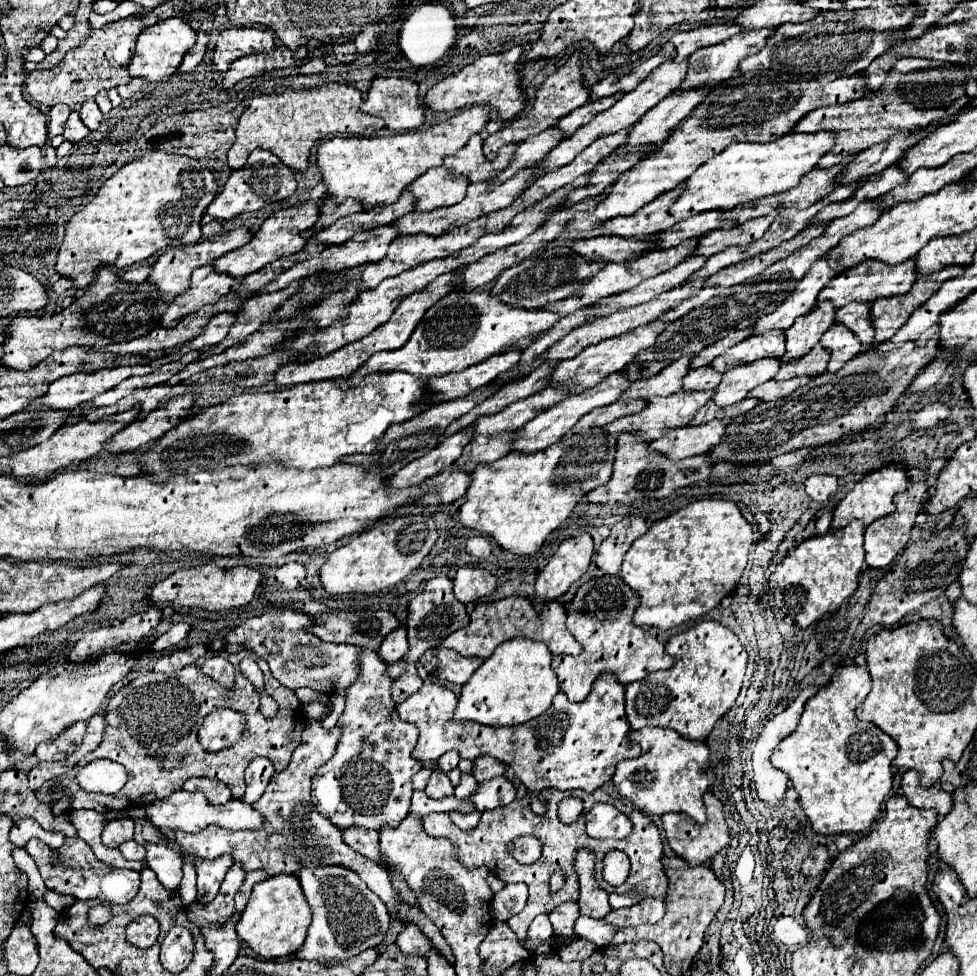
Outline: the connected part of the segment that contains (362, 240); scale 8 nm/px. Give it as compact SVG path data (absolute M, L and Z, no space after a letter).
M377 226L375 230L369 230L369 232L361 232L357 236L353 236L351 240L339 244L339 246L327 246L327 254L321 254L321 256L315 256L311 260L303 260L303 262L297 262L293 264L291 268L283 270L279 274L279 278L275 278L273 282L269 282L263 290L257 290L257 294L269 294L269 292L277 292L277 290L283 290L287 288L293 280L301 280L309 274L315 274L319 270L347 270L347 268L353 268L353 266L363 266L367 262L377 262L381 260L385 254L387 254L387 246L389 242L397 236L397 230L393 226Z

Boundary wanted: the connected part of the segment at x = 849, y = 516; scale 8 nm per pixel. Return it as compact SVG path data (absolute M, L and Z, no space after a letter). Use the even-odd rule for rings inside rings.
M883 466L881 470L869 472L869 474L867 474L861 482L857 482L855 488L839 502L839 506L837 506L835 512L833 512L831 528L833 528L833 530L843 528L843 526L847 526L851 520L861 520L865 526L869 526L873 520L883 518L883 516L895 512L893 496L895 496L897 492L903 492L907 486L909 486L909 478L907 478L907 474L905 474L903 468Z

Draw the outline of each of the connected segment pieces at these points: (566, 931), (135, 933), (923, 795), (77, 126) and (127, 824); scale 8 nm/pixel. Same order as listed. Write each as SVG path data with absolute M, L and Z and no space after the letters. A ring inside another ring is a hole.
M563 902L559 908L555 908L551 914L551 924L553 924L553 936L555 938L573 938L575 930L573 924L579 918L579 906L577 902Z
M139 916L127 926L127 942L147 949L159 938L159 922L153 916Z
M909 770L903 774L901 788L905 792L905 798L915 808L933 808L939 816L945 816L953 808L951 796L947 796L947 792L943 792L939 786L921 788L919 786L919 774L915 770Z
M71 112L69 120L67 120L67 124L65 124L65 132L63 132L65 140L79 142L79 140L81 140L81 138L85 138L87 134L89 134L89 130L87 130L87 126L81 122L79 112Z
M121 818L121 820L109 822L101 834L103 844L107 848L119 848L119 844L133 840L133 826L135 826L135 822L131 818Z

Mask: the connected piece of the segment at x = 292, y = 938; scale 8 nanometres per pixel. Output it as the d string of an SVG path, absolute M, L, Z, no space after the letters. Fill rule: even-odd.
M279 874L253 886L251 898L237 924L237 934L261 958L275 960L275 958L287 958L303 946L309 924L311 924L311 910L303 896L297 876Z

